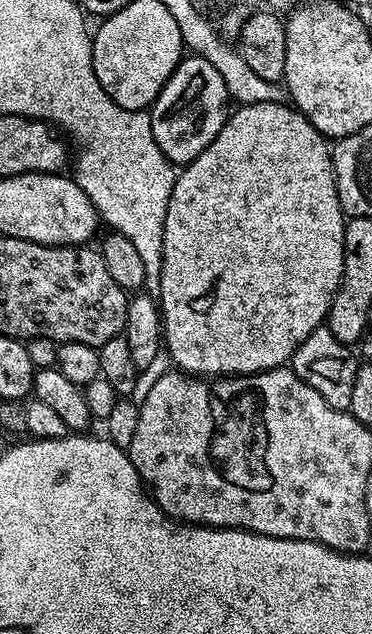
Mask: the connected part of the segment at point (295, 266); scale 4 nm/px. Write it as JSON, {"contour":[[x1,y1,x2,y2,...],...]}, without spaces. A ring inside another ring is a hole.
{"contour":[[287,102,280,103,258,103,237,106,235,110,229,114,227,121,222,125,222,129,218,133,218,137,214,137,214,141,210,141,210,145,206,145,206,149,202,149,202,153,198,153,198,157,194,157,194,161,187,164,177,174,176,184,170,193,170,205,166,209,166,221,162,229,162,273,160,274,160,294,158,296,158,304,160,306,160,322,162,324,162,343,166,348,166,354,173,364,179,370,197,377,223,377,226,375,253,375,259,371,269,371,275,367,283,367,292,358,292,354,298,349,298,345,302,345,302,341,306,341,306,337,310,337,310,333,314,333,314,329,318,329,327,320,328,310,336,296,336,290,340,287,340,278,344,272,344,224,346,216,338,201,338,193,336,192,336,178,332,172,332,152,330,143,325,136,321,135,318,129,314,129,314,125,295,107]]}

